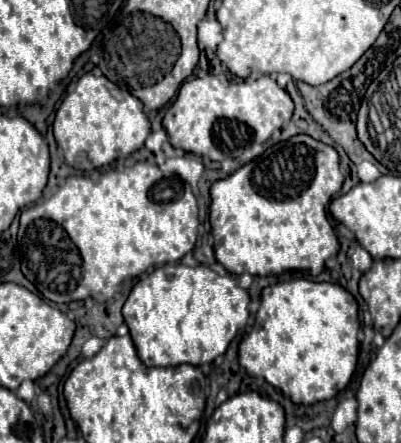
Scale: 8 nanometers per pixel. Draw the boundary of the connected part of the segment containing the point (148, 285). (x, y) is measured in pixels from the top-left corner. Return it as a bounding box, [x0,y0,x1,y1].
[123,265,249,367]

